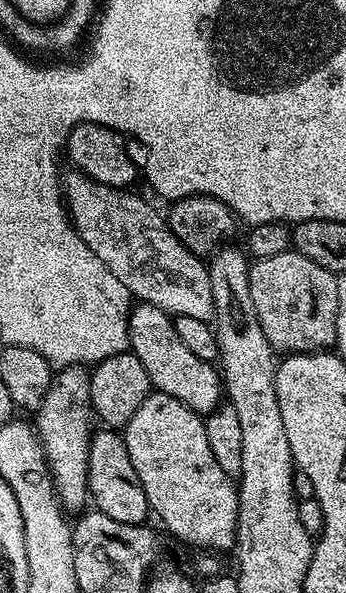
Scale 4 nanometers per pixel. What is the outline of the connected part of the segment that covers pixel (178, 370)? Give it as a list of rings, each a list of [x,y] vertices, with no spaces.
[[[139,302],[132,307],[131,317],[127,321],[129,350],[141,358],[141,366],[145,366],[145,374],[149,374],[154,391],[169,394],[169,398],[177,398],[177,402],[200,414],[210,414],[219,407],[225,396],[220,369],[210,360],[197,358],[197,354],[181,343],[172,317],[157,306]]]

